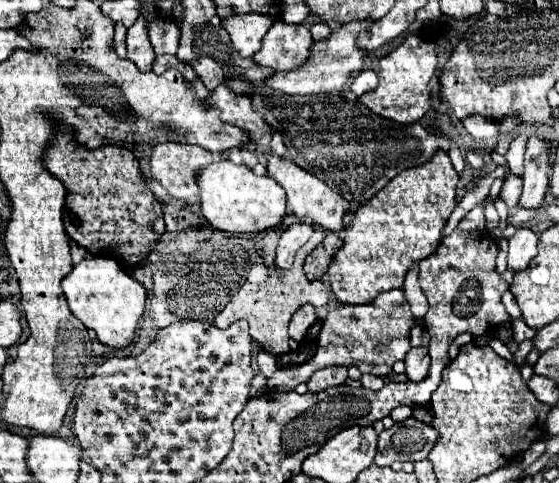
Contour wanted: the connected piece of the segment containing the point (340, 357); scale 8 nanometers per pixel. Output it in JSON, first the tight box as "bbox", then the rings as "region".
{"bbox":[268,289,414,391],"region":[[[392,289],[376,297],[372,305],[338,305],[324,319],[324,327],[320,331],[316,355],[292,369],[278,369],[268,379],[268,389],[278,391],[294,391],[296,385],[308,383],[308,379],[324,367],[358,367],[360,373],[388,377],[392,373],[392,365],[402,361],[410,347],[410,329],[414,325],[414,317],[410,305],[406,303],[402,289]]]}

